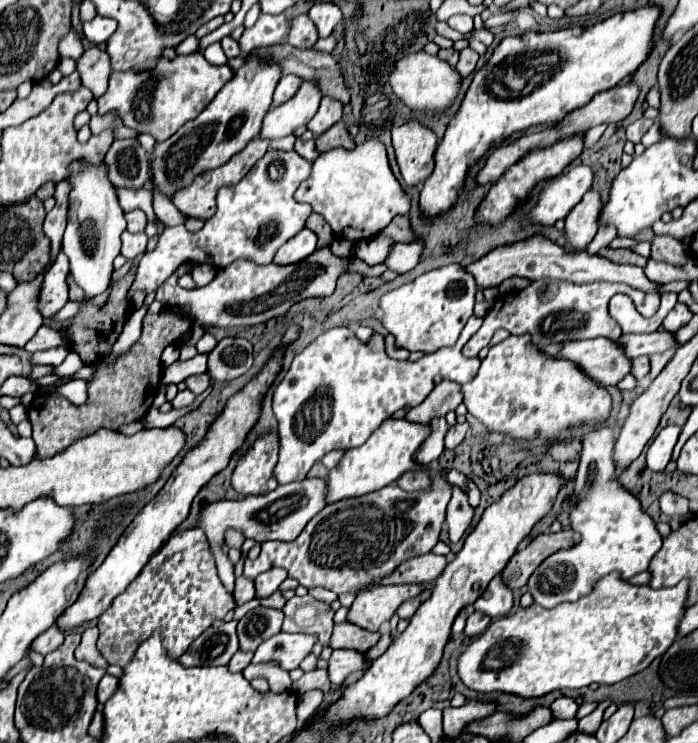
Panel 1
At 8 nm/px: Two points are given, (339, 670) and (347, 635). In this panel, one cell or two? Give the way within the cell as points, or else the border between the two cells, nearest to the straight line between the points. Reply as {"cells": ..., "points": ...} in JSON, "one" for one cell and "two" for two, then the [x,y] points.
{"cells":"two","points":[[333,649],[347,648],[368,650]]}

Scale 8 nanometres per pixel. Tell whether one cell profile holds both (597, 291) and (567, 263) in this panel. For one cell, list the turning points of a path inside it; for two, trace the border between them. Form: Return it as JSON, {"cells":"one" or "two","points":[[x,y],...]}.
{"cells":"two","points":[[532,281],[558,279],[576,284],[604,281],[622,283],[644,292],[659,294]]}

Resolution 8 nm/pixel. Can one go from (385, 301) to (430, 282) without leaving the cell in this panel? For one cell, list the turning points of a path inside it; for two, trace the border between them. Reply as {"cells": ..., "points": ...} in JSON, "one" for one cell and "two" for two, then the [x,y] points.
{"cells":"one","points":[[401,299]]}

